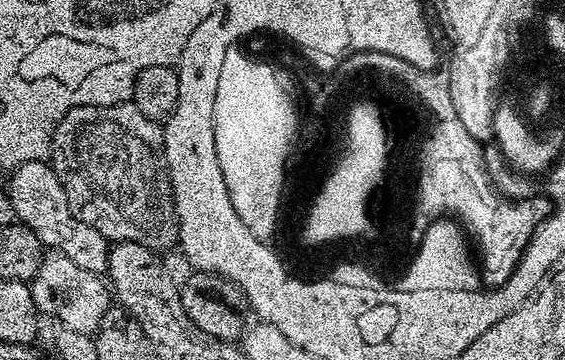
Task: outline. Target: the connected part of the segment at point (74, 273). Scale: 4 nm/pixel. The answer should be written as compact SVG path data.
M49 253L40 263L30 285L37 311L43 317L45 314L48 318L57 318L65 331L92 336L107 319L104 317L108 314L110 290L105 279L99 274L91 274L86 268L78 268L78 264L74 264L74 260L70 260L64 254Z

